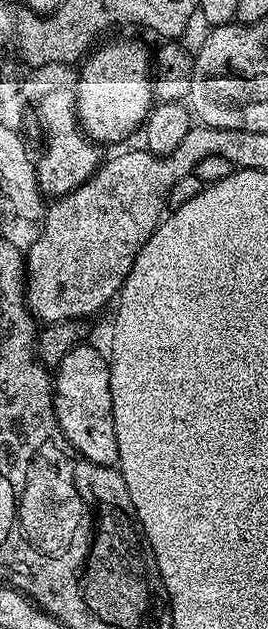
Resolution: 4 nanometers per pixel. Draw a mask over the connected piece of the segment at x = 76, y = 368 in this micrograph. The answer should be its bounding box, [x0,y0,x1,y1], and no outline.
[52,346,118,467]

